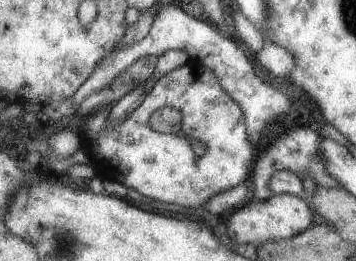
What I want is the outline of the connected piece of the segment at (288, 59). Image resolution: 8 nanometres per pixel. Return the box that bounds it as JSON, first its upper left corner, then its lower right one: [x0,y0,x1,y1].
[257,42,296,81]

